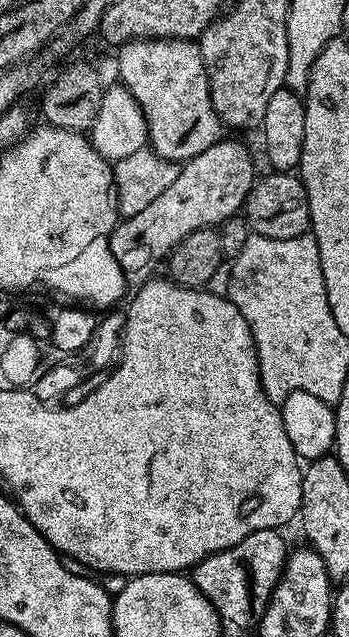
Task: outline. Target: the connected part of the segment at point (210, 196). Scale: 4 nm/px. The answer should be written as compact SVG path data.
M220 139L212 146L208 146L208 150L204 150L204 154L196 154L196 158L185 161L178 169L176 182L172 182L172 186L168 186L168 190L164 190L164 194L160 194L160 198L156 198L156 202L144 206L144 210L140 210L140 214L132 214L119 219L110 231L112 254L116 256L116 261L119 262L127 281L145 281L151 275L151 273L149 274L150 267L157 260L165 261L173 252L174 247L184 238L188 238L188 234L201 228L221 226L231 216L239 215L240 209L245 205L246 197L249 196L250 189L254 187L255 183L254 160L250 157L249 150L238 140Z

